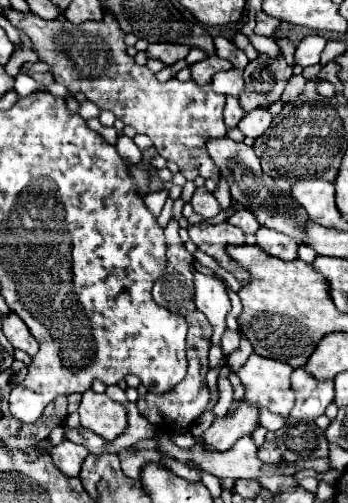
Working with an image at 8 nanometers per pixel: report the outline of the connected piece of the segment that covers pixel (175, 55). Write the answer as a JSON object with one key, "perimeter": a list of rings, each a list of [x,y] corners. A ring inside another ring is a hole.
{"perimeter":[[[151,43],[145,53],[147,53],[147,59],[159,59],[165,65],[173,65],[173,63],[185,59],[189,49],[187,49],[187,45],[183,47],[183,45],[171,45],[171,43]]]}

